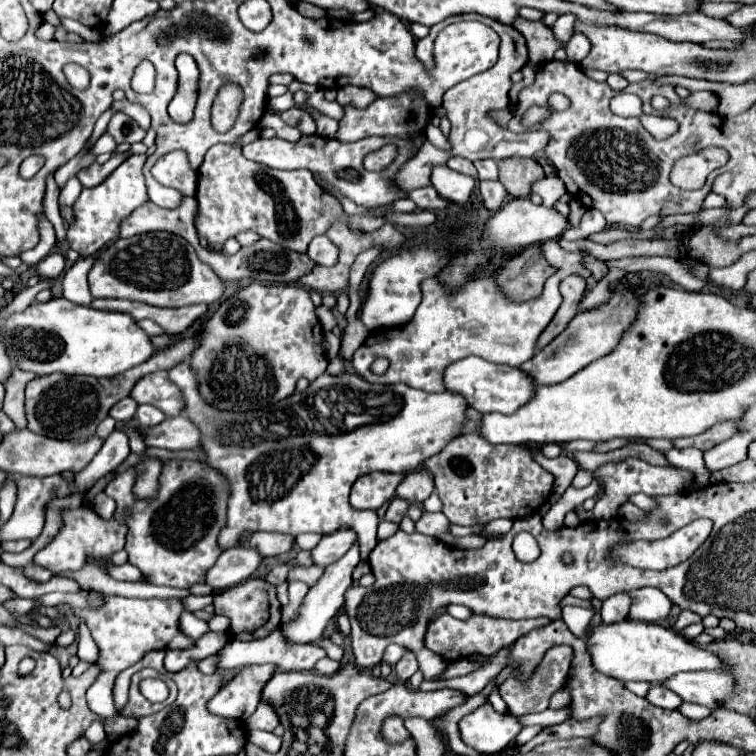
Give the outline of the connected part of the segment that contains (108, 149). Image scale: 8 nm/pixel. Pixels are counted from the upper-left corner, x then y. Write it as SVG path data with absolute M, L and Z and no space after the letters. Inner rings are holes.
M103 133L99 139L97 139L97 143L93 145L93 149L91 149L91 155L101 155L101 153L113 153L113 149L115 149L115 141L109 137L109 133Z

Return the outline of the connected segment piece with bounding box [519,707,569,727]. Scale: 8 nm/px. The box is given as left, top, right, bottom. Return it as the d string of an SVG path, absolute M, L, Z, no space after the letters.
M563 707L559 711L551 711L551 709L545 709L537 715L525 715L525 717L519 717L519 721L527 727L527 725L555 725L555 723L563 723L565 719L569 719L569 711Z

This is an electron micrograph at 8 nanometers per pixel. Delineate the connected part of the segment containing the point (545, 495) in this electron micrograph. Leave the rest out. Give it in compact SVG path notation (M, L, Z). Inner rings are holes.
M475 433L455 437L423 465L435 475L443 513L453 525L477 525L499 517L519 519L533 515L549 499L553 487L553 475L537 465L527 445L489 445Z

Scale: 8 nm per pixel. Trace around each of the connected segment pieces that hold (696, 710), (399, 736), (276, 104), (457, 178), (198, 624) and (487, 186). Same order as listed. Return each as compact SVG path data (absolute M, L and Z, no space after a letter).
M683 703L679 707L679 713L687 715L687 719L691 719L691 721L701 721L703 717L707 717L711 713L711 709L703 707L703 705L695 705L695 703Z
M390 716L383 721L383 729L381 729L381 737L387 741L387 743L399 743L399 741L405 741L409 735L409 731L405 729L403 719L398 716Z
M288 91L281 96L270 98L269 107L271 107L273 111L279 111L279 113L283 113L283 111L295 107L295 103L293 103L293 94Z
M435 165L433 169L433 185L437 193L449 201L465 203L473 191L475 181L467 175L461 175L447 165Z
M183 613L181 619L179 619L179 631L185 637L191 637L191 641L197 641L209 629L207 629L207 623L199 621L193 613Z
M479 181L479 191L489 211L497 211L507 199L507 191L499 181Z

